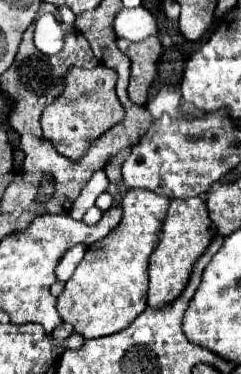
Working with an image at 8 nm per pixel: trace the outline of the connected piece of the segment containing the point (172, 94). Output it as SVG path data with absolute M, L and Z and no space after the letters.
M163 89L159 91L149 103L147 109L153 115L153 119L161 117L163 113L169 113L171 117L179 117L179 101L181 101L181 93L179 91L171 91L171 89Z

